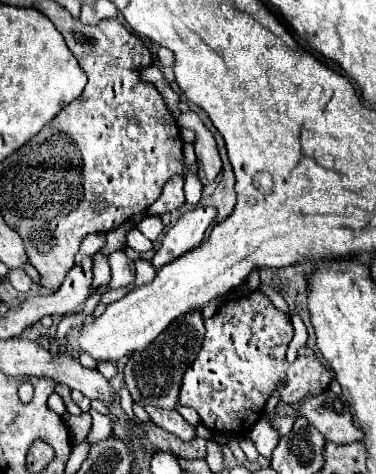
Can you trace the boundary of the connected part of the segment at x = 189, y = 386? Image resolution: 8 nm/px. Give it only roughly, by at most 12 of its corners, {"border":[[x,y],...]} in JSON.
{"border":[[261,290],[205,320],[179,404],[215,434],[249,434],[281,400],[333,378],[287,364],[293,326]]}

